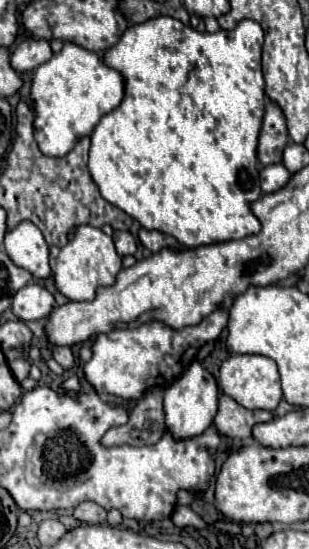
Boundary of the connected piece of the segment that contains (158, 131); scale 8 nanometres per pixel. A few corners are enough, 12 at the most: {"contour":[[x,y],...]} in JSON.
{"contour":[[256,20],[102,54],[88,170],[186,248],[260,232]]}

